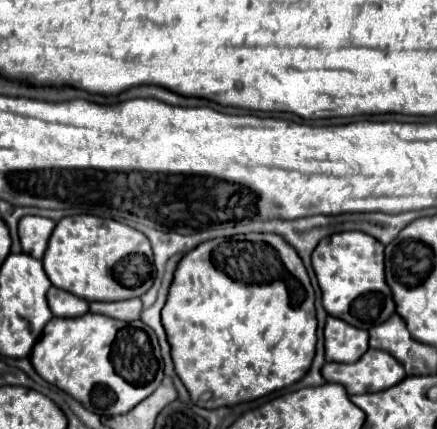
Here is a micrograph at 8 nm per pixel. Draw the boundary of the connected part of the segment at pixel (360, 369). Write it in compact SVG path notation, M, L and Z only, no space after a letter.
M368 349L356 363L326 363L322 377L344 385L350 395L358 395L384 391L406 379L406 371L390 353Z

